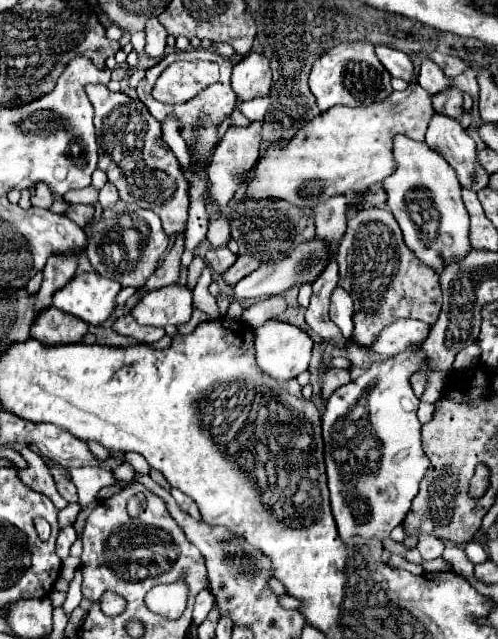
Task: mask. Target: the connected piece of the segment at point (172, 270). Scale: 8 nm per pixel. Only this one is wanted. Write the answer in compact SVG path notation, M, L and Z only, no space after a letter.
M184 233L178 235L172 251L166 255L164 263L154 271L154 275L140 289L140 295L138 295L138 299L134 299L134 303L140 301L146 293L150 293L154 289L160 289L160 287L178 283L178 279L180 279L180 257L182 257L182 253L184 253Z

